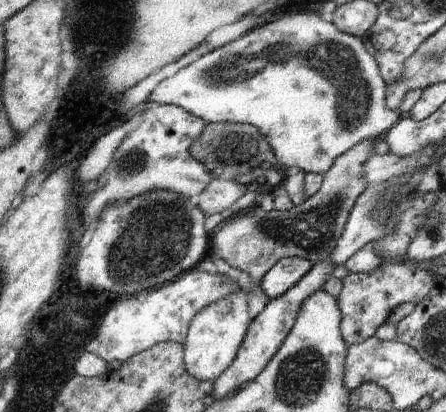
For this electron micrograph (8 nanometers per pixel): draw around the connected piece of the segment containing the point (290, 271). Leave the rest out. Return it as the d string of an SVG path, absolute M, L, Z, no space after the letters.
M285 257L280 260L260 282L262 291L270 298L279 298L292 289L314 264L297 257Z

